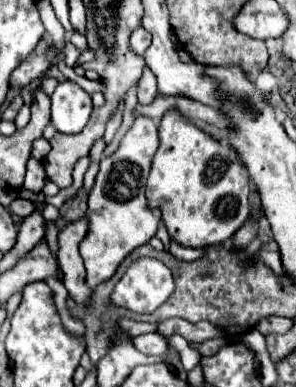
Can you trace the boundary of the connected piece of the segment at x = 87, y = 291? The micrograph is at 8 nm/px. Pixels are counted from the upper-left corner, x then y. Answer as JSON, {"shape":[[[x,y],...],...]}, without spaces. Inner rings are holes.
{"shape":[[[77,220],[59,232],[59,264],[65,274],[65,288],[77,304],[85,304],[91,298],[91,288],[85,284],[85,266],[79,254],[79,242],[87,234],[87,220]]]}

